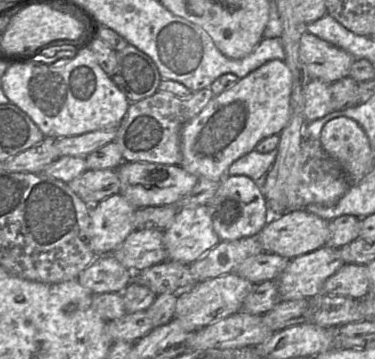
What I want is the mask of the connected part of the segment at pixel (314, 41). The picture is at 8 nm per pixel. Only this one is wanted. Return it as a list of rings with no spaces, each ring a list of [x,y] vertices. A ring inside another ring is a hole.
[[[304,32],[300,38],[299,60],[311,80],[332,83],[348,77],[356,59],[345,50]]]

